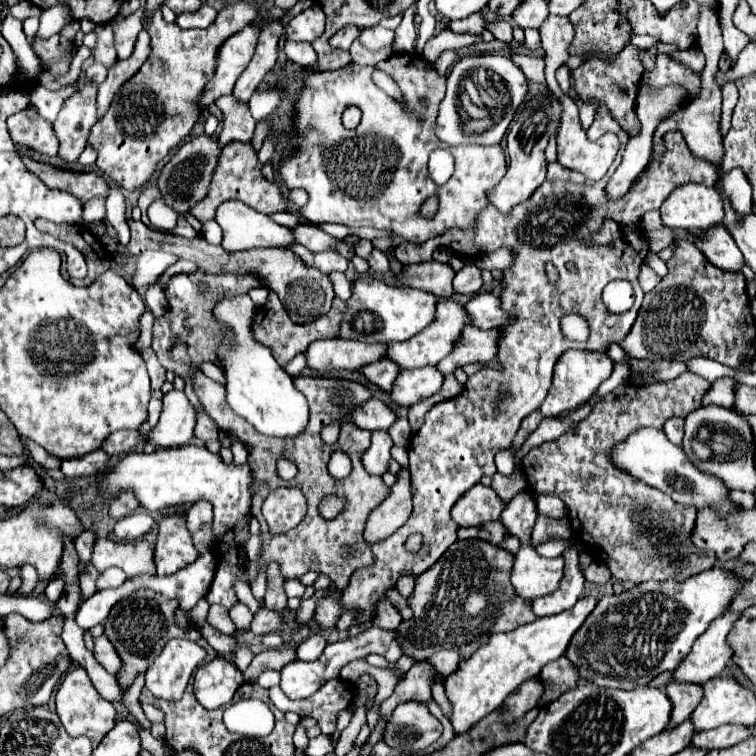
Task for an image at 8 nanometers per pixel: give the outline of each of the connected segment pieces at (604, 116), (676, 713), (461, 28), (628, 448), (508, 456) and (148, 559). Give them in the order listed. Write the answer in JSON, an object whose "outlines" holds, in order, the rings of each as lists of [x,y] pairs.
{"outlines":[[[[598,104],[598,110],[596,110],[596,116],[594,116],[594,122],[592,122],[592,126],[588,128],[588,138],[590,140],[596,140],[598,136],[602,136],[602,134],[606,134],[606,132],[614,132],[616,136],[618,136],[618,140],[620,140],[620,154],[622,154],[622,150],[626,148],[626,144],[628,144],[628,140],[630,140],[630,134],[628,132],[624,132],[620,126],[618,126],[618,122],[612,118],[612,112],[606,108],[606,104]]],[[[670,682],[666,686],[666,694],[670,696],[670,700],[674,704],[668,728],[688,720],[704,696],[700,684],[686,684],[686,682]]],[[[474,12],[462,20],[450,20],[446,24],[448,30],[456,32],[456,34],[476,34],[480,36],[488,26],[488,20],[482,16],[482,12]]],[[[640,428],[638,432],[632,432],[626,442],[622,442],[622,444],[618,444],[618,448],[614,448],[614,464],[618,464],[618,468],[622,466],[624,472],[630,472],[634,478],[650,484],[652,488],[658,488],[660,492],[664,492],[678,504],[694,506],[696,510],[702,510],[702,508],[714,510],[714,514],[720,520],[724,520],[732,514],[744,512],[740,504],[730,500],[728,486],[722,484],[722,480],[718,476],[712,476],[712,474],[696,468],[694,462],[684,454],[684,450],[680,446],[674,446],[662,430]]],[[[511,447],[504,451],[500,451],[495,456],[495,465],[497,467],[497,471],[505,476],[508,476],[514,472],[516,469],[515,467],[515,453],[516,451],[513,451]]],[[[98,538],[92,552],[92,564],[100,572],[110,566],[118,566],[128,576],[140,572],[156,574],[154,552],[148,542],[118,542],[112,538]]]]}

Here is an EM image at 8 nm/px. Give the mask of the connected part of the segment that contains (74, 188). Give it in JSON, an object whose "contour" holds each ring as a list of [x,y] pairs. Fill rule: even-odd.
{"contour":[[[22,158],[22,162],[48,188],[66,190],[66,192],[78,196],[82,202],[88,202],[92,196],[98,196],[98,194],[106,196],[106,192],[108,192],[106,180],[96,172],[74,172],[74,170],[54,168],[50,164],[42,164],[42,162],[36,162],[32,158]]]}

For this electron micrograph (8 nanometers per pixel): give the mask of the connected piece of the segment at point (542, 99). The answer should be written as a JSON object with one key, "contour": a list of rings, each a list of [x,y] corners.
{"contour":[[[542,90],[536,94],[530,94],[530,100],[520,104],[520,108],[514,114],[514,120],[508,128],[508,172],[490,190],[490,204],[494,204],[500,212],[510,212],[514,204],[520,204],[538,188],[546,178],[546,160],[544,160],[544,148],[548,146],[548,140],[556,134],[562,118],[562,102],[550,92]]]}

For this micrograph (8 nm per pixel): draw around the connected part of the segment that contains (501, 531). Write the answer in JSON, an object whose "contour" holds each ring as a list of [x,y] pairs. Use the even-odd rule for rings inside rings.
{"contour":[[[490,522],[490,524],[482,524],[482,526],[474,526],[474,528],[458,528],[458,538],[480,538],[492,544],[502,544],[502,540],[506,540],[510,536],[510,532],[504,528],[504,524],[498,522]]]}

